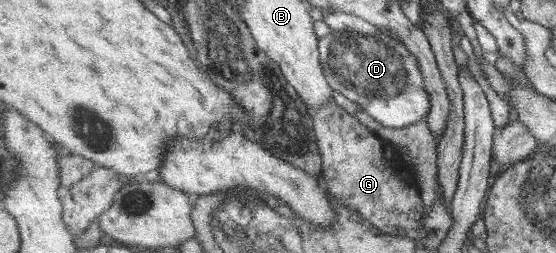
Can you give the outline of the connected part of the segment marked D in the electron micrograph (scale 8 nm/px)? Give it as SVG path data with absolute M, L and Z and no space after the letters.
M333 31L319 42L320 58L331 87L352 102L356 102L369 116L386 128L404 128L427 120L431 111L431 93L427 91L417 56L393 35L362 35L356 31Z

